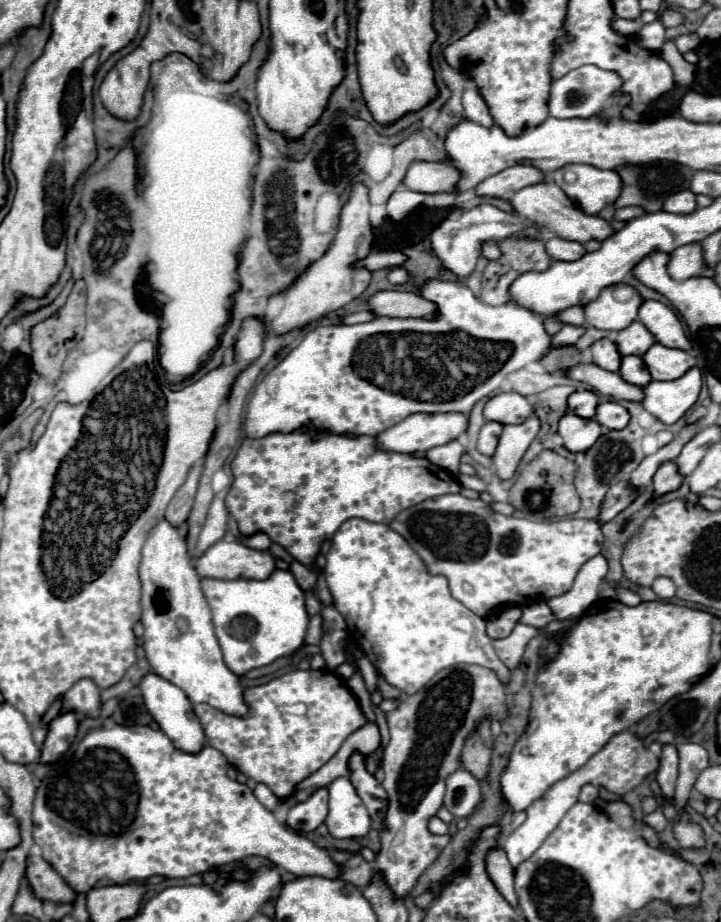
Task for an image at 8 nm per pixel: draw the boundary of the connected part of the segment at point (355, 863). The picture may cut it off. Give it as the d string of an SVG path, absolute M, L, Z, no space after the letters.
M353 854L345 866L343 866L343 880L355 884L357 888L367 886L367 878L371 876L371 864L361 856L361 854Z

